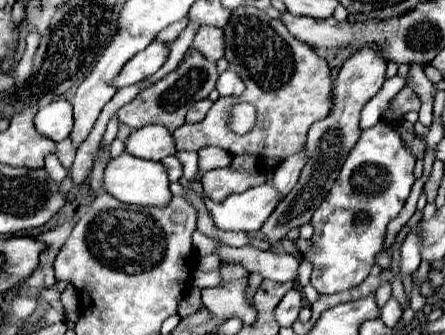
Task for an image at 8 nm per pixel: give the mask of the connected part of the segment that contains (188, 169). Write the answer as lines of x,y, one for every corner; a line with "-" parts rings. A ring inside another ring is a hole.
177,152
177,160
183,164
183,178
191,180
197,174
197,154
195,152

